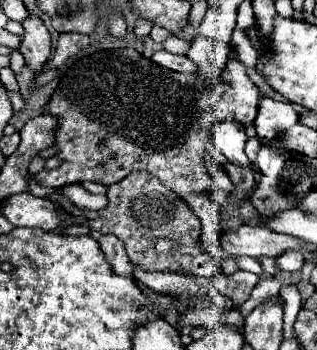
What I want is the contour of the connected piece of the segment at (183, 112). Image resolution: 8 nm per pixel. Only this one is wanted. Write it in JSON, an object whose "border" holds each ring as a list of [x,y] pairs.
{"border":[[[233,46],[225,70],[225,82],[217,88],[213,88],[207,78],[197,76],[197,72],[177,74],[167,68],[161,68],[143,54],[139,54],[135,48],[99,50],[95,52],[95,60],[93,56],[83,56],[79,58],[79,62],[71,64],[63,72],[63,84],[47,102],[47,110],[43,110],[43,114],[51,114],[57,118],[53,146],[57,148],[55,158],[61,160],[61,166],[57,170],[43,170],[35,178],[43,186],[53,188],[61,188],[75,182],[79,184],[85,180],[109,186],[123,180],[133,170],[147,170],[155,174],[163,186],[167,186],[181,198],[185,194],[211,194],[215,182],[205,164],[205,156],[213,148],[211,126],[227,118],[249,126],[257,116],[257,104],[259,88],[247,76],[245,64],[237,58]]]}

